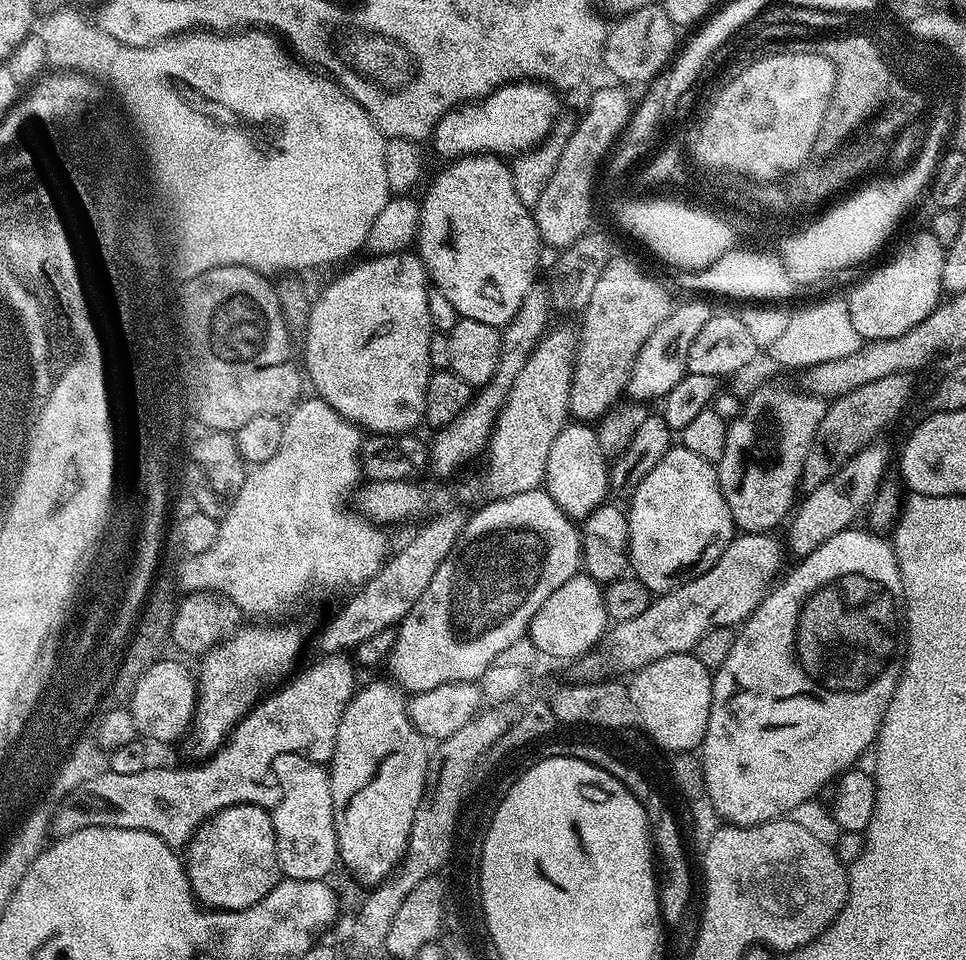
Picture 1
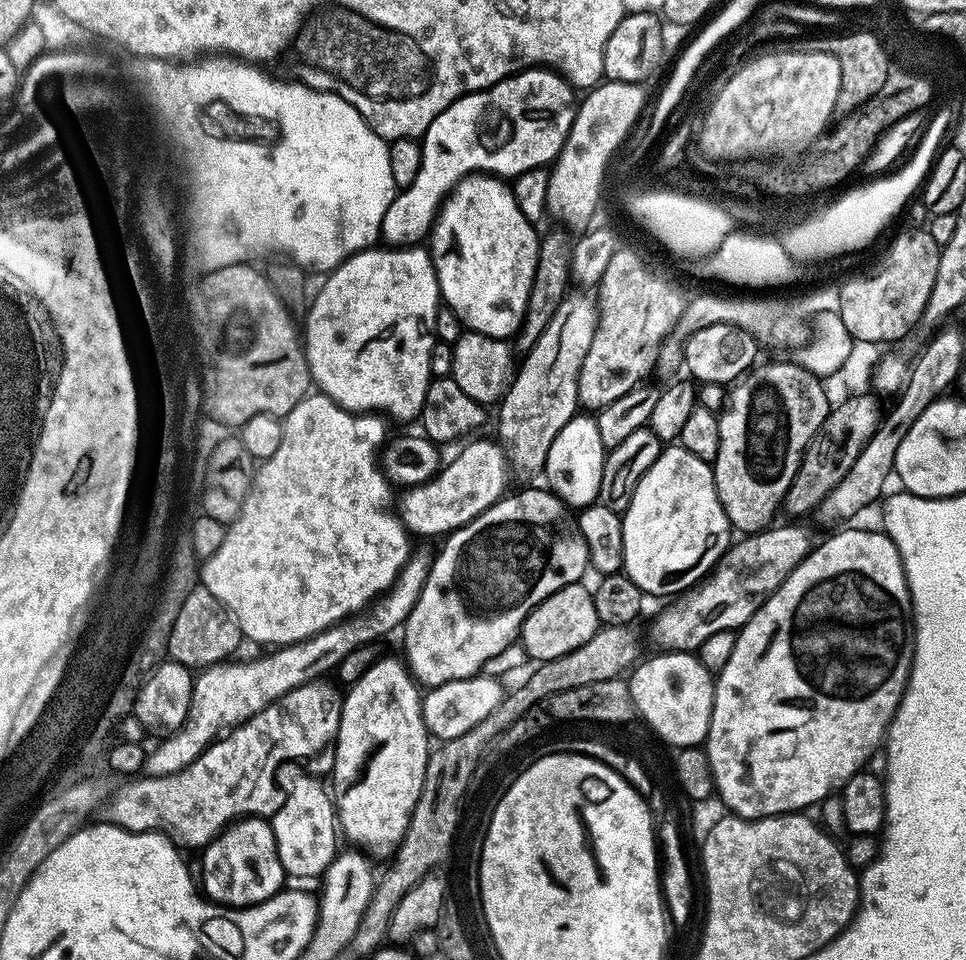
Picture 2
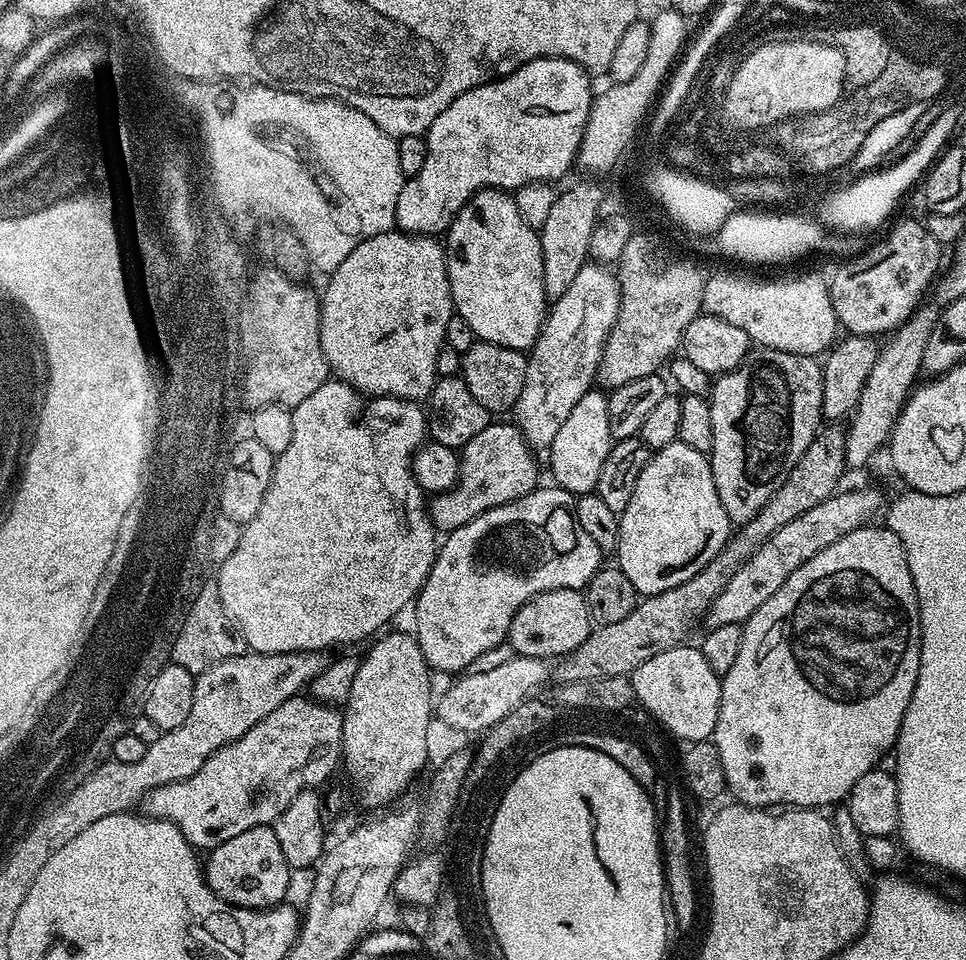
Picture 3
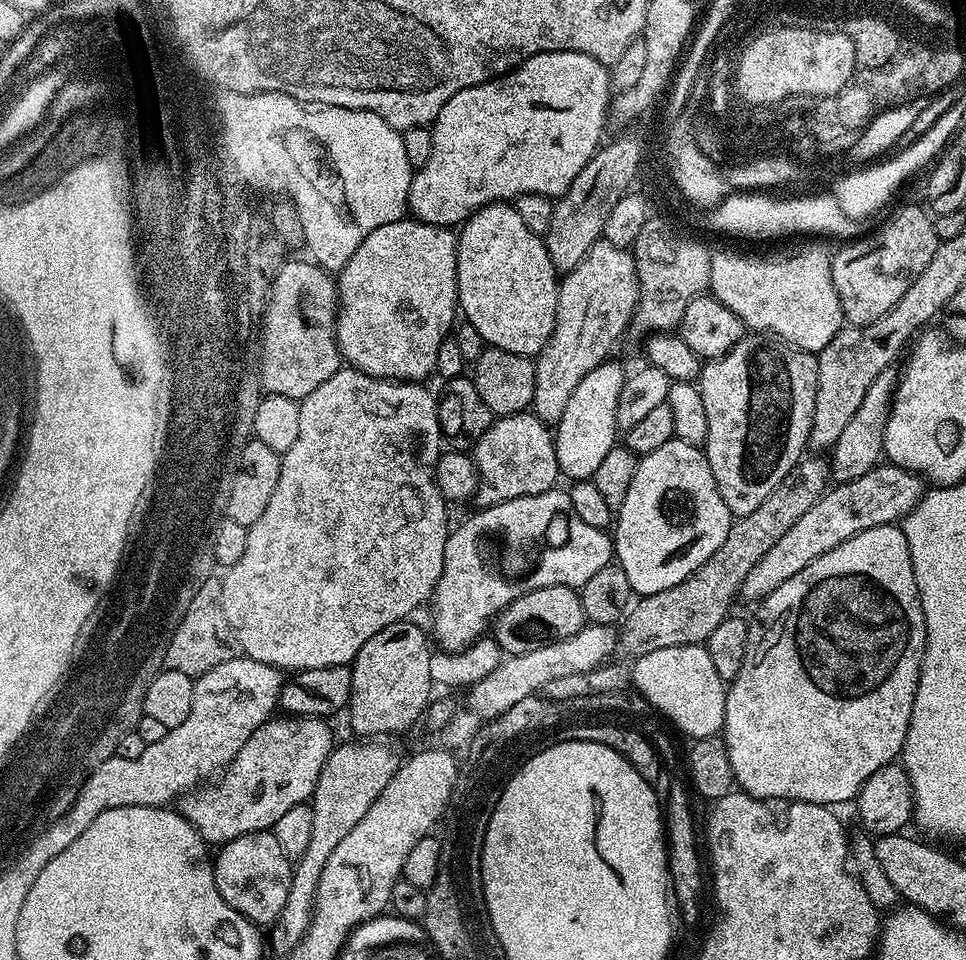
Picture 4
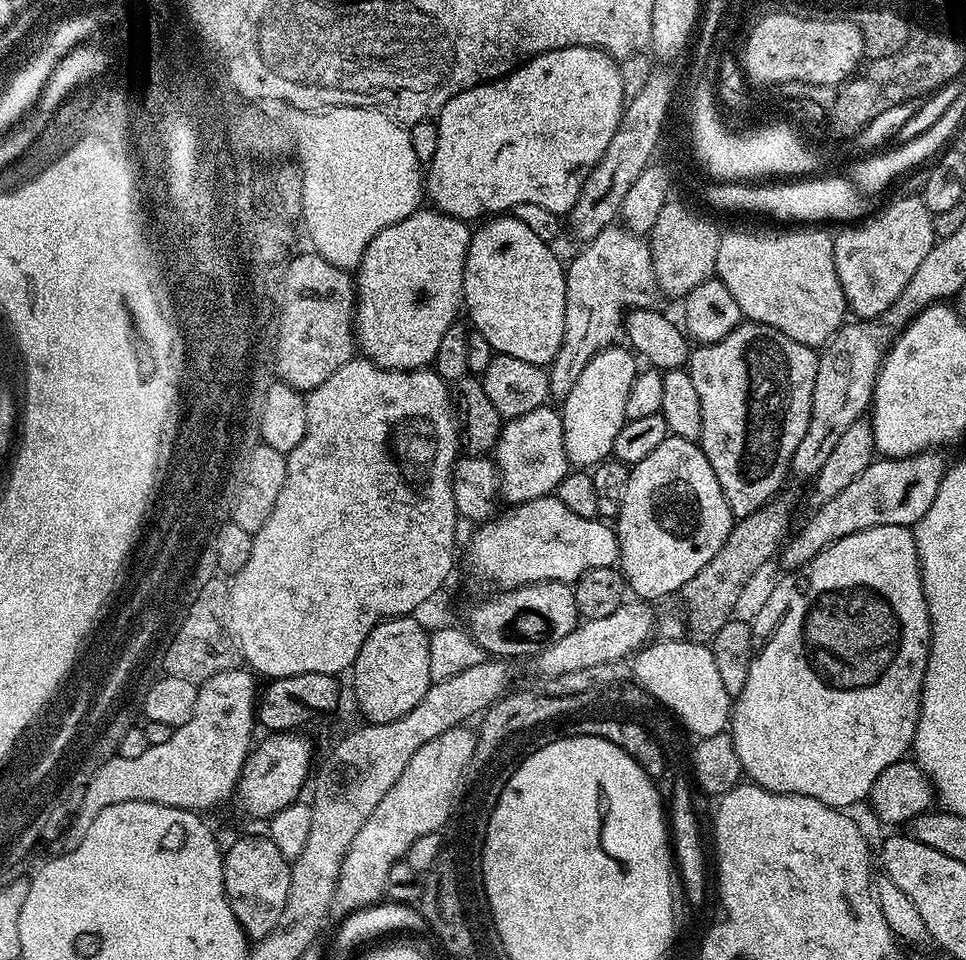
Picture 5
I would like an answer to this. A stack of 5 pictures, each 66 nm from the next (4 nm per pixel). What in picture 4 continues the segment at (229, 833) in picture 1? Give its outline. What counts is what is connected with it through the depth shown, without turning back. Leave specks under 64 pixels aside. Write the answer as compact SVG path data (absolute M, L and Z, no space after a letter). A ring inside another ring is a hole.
M275 831L251 832L234 838L215 853L214 867L218 894L222 894L229 906L254 925L275 924L282 914L282 906L288 901L294 867L282 850L282 842L278 842Z

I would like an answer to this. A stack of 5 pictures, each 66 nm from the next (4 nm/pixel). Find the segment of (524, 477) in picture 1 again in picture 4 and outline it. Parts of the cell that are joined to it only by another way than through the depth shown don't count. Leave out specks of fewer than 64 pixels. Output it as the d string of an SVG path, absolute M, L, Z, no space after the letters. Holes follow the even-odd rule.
M599 239L586 258L559 281L556 325L547 346L536 361L536 389L531 411L545 424L555 425L570 402L570 394L578 390L578 382L598 365L605 363L620 335L630 328L640 297L636 279L636 261L631 251L616 248L606 239Z

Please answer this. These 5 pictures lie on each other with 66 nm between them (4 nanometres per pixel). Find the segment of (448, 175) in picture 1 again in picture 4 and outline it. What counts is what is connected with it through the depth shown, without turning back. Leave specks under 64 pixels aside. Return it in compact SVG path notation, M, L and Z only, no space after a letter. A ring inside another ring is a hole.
M511 203L487 204L464 221L456 242L458 308L463 319L472 324L478 334L482 334L485 345L510 350L510 354L539 356L556 325L559 293L558 273L550 262L543 239L526 230L526 222L522 222L518 210Z

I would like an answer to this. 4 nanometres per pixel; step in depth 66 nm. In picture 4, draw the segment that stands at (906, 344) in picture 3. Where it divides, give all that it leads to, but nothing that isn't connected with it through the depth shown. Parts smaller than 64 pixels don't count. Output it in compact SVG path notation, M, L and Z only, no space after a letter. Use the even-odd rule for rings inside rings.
M889 370L878 374L874 382L870 382L870 390L866 390L866 398L862 398L862 406L850 418L850 423L842 430L838 442L830 450L830 476L836 484L845 484L854 478L862 478L884 456L884 435L888 415L892 413L892 393L896 390L898 376Z

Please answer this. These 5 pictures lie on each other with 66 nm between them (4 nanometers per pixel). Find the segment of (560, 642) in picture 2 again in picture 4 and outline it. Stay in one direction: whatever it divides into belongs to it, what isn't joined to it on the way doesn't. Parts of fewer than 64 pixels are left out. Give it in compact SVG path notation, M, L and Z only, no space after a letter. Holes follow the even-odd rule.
M546 586L538 590L530 590L519 596L510 606L500 611L494 620L494 638L498 642L501 653L517 656L530 654L536 645L551 640L565 640L584 627L584 611L577 589L566 586Z

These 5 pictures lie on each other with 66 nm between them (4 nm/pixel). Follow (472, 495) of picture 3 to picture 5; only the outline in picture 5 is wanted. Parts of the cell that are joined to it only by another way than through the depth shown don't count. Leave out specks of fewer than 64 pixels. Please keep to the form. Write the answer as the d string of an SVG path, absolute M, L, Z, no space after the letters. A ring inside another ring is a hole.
M545 406L507 421L496 440L494 463L499 495L503 499L505 496L509 505L525 504L534 498L553 495L570 471L561 413Z

